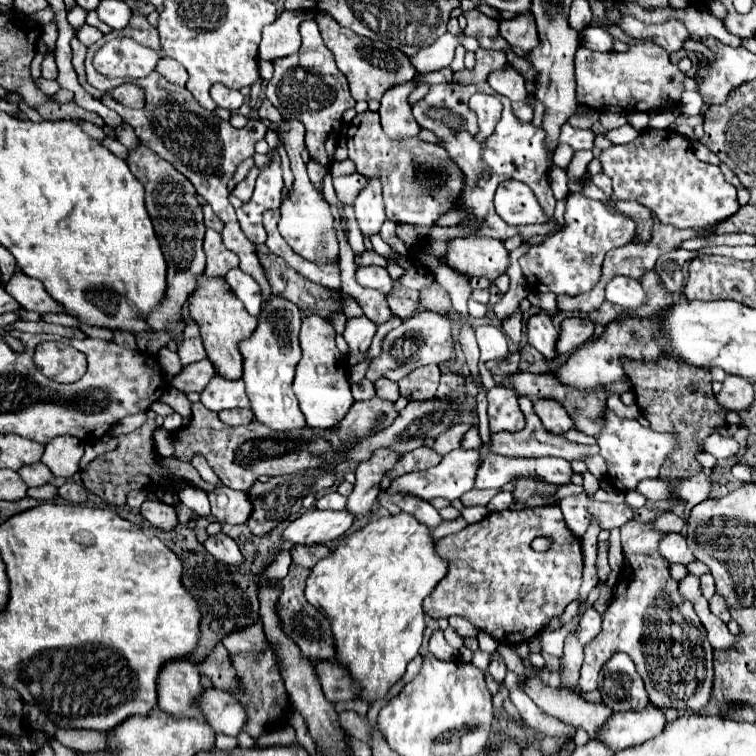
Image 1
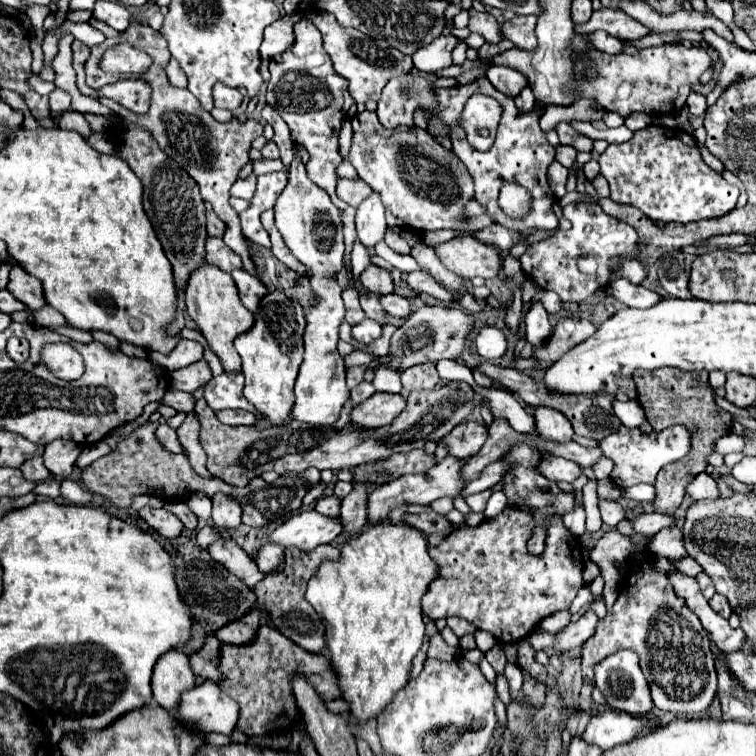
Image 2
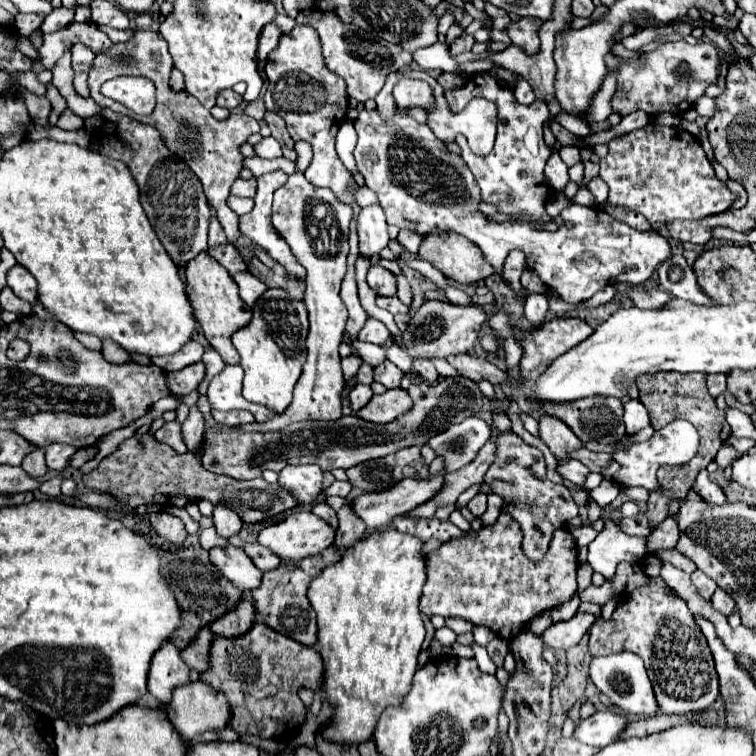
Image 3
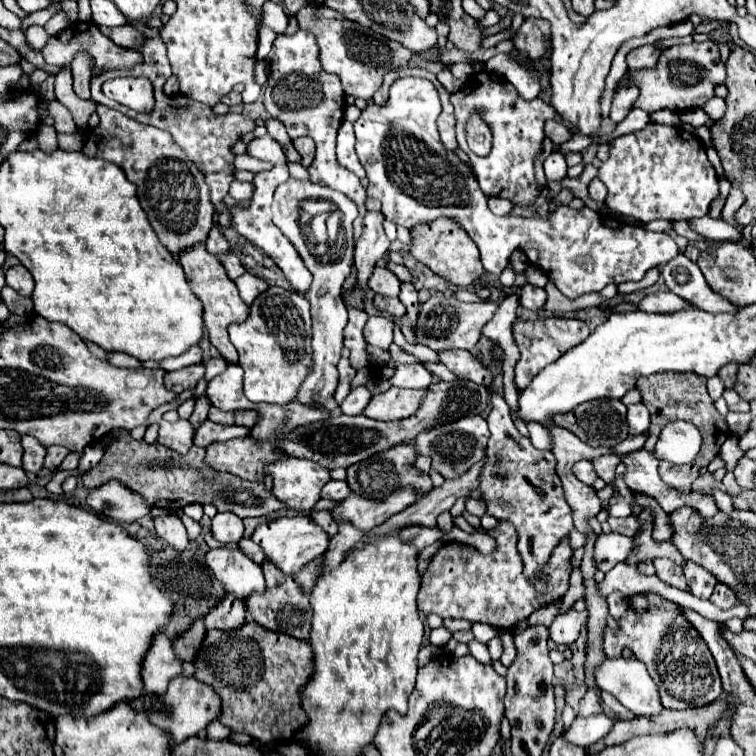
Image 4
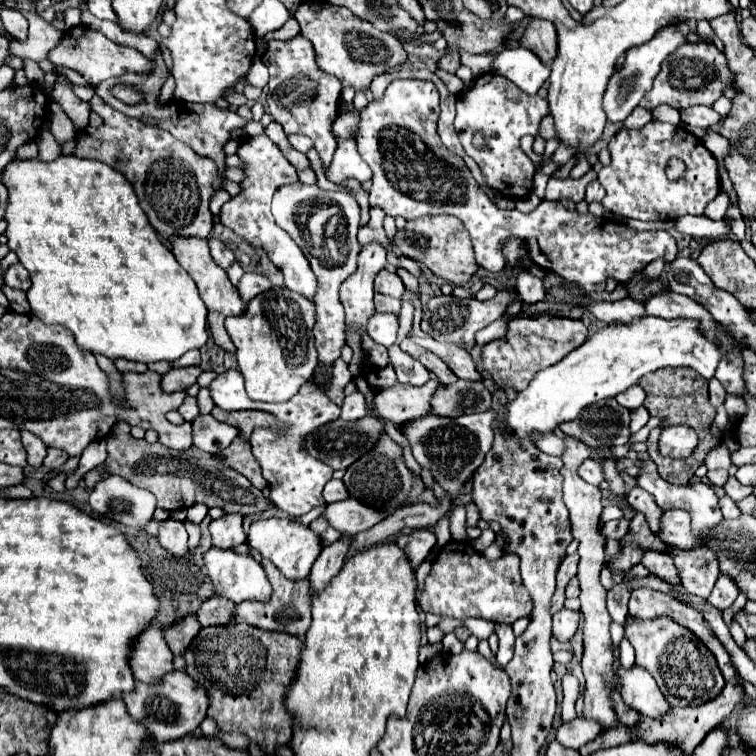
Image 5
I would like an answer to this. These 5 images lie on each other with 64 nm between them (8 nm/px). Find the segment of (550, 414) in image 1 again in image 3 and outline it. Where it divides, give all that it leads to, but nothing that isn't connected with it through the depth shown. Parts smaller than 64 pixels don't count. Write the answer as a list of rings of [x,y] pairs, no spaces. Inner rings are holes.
[[[542,414],[538,418],[538,426],[540,426],[540,440],[554,452],[558,460],[570,460],[568,452],[582,448],[578,436],[566,424],[562,424],[562,420],[550,414]]]

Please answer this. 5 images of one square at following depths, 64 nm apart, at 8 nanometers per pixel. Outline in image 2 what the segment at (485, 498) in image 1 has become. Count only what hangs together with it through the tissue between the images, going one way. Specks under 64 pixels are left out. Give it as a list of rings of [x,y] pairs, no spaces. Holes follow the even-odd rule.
[[[486,490],[486,492],[478,492],[478,494],[472,494],[468,496],[468,506],[470,510],[484,510],[486,508],[486,502],[490,498],[492,490]]]

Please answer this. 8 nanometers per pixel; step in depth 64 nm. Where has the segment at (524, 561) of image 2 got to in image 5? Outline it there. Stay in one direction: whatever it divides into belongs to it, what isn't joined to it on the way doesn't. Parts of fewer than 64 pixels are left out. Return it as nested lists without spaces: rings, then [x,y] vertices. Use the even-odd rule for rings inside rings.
[[[500,532],[500,536],[504,540],[504,546],[502,546],[504,554],[502,554],[502,558],[498,558],[494,562],[486,560],[474,548],[468,548],[468,544],[464,544],[464,542],[452,540],[446,546],[442,546],[438,556],[432,562],[432,570],[430,570],[428,578],[424,580],[424,590],[418,596],[418,606],[422,608],[422,612],[432,612],[438,616],[448,616],[448,618],[482,618],[482,620],[500,622],[500,624],[514,624],[518,618],[530,616],[532,602],[530,602],[528,590],[522,586],[518,554],[506,550],[506,534]]]

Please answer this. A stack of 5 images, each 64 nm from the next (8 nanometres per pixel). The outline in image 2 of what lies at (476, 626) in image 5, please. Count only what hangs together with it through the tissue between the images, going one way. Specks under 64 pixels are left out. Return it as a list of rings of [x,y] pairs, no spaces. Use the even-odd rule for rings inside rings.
[[[476,630],[476,644],[478,644],[478,650],[480,652],[488,652],[496,646],[496,638],[490,634],[490,632],[484,632],[484,630]]]

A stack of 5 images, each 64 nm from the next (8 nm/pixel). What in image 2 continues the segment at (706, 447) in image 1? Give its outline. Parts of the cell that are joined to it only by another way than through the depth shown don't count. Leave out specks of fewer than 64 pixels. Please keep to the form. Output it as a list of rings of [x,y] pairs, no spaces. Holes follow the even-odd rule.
[[[733,433],[725,434],[718,438],[718,442],[714,442],[714,450],[722,456],[726,456],[730,452],[742,452],[742,446],[744,446],[744,438]]]

